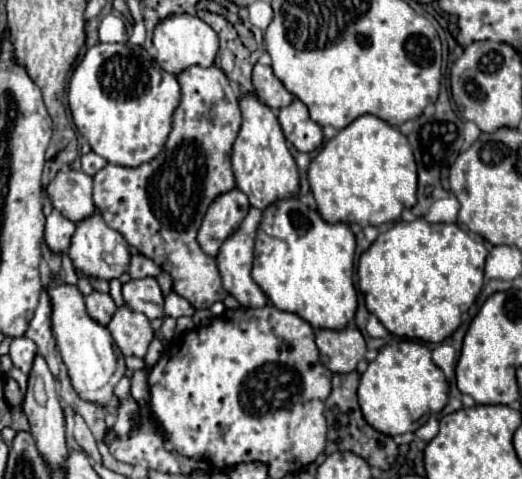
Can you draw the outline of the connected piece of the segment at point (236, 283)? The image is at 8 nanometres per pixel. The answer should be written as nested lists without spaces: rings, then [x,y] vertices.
[[[249,208],[247,216],[243,218],[241,226],[221,244],[219,254],[217,254],[217,268],[221,272],[223,278],[223,288],[235,296],[239,300],[241,306],[245,308],[261,308],[265,306],[267,298],[263,294],[263,290],[253,282],[251,278],[251,264],[253,264],[253,242],[255,242],[255,230],[259,226],[261,220],[261,210],[259,208]]]

